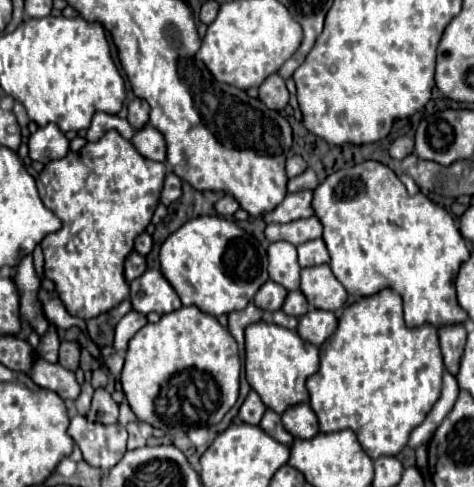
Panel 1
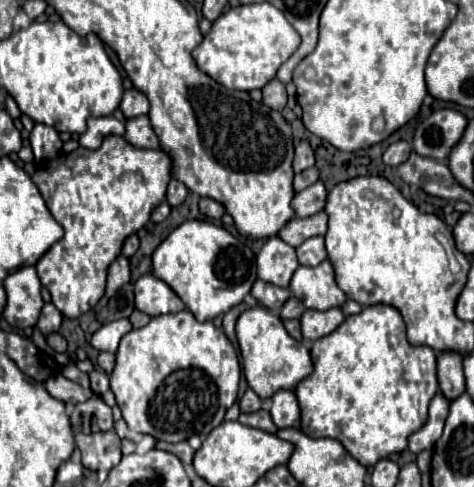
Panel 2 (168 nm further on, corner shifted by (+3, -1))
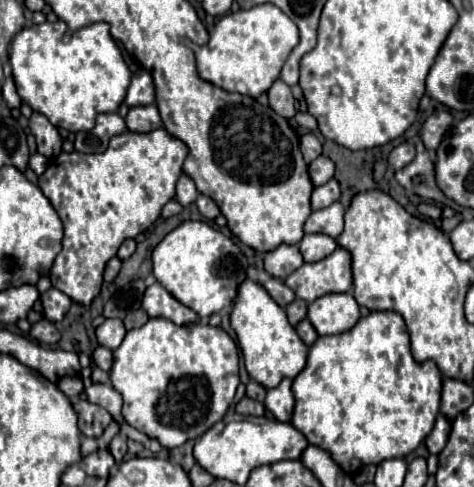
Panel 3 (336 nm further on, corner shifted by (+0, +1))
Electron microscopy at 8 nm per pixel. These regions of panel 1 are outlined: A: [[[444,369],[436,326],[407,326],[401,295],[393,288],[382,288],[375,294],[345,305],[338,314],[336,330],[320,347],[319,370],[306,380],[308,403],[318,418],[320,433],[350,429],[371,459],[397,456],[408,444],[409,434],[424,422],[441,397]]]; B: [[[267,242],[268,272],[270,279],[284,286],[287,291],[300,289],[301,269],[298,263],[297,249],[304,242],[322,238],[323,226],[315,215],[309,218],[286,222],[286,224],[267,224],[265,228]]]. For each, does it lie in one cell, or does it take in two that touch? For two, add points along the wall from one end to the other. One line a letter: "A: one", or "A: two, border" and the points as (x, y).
A: one
B: two, border (267, 243), (284, 240), (296, 246)

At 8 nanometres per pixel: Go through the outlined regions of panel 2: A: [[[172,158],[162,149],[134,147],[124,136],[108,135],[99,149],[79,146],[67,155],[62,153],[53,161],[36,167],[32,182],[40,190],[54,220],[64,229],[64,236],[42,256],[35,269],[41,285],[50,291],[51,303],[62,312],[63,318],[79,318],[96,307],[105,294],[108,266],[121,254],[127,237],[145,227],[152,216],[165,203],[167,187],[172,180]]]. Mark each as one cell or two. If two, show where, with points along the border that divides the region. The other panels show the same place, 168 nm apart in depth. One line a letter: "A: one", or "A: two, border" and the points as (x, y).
A: one

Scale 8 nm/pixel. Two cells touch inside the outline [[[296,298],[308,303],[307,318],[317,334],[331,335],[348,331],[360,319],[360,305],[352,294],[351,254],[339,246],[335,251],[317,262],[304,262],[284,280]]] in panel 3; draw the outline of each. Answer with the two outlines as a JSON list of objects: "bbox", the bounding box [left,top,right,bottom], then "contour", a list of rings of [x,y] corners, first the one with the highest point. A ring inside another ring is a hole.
[{"bbox":[284,246,352,304],"contour":[[[337,246],[329,257],[325,257],[321,261],[304,262],[299,269],[288,275],[284,282],[293,290],[296,298],[303,299],[308,304],[331,293],[352,292],[351,254],[346,249]]]},{"bbox":[306,292,360,336],"contour":[[[352,292],[331,293],[308,304],[306,319],[320,336],[343,333],[360,319],[359,310]]]}]

